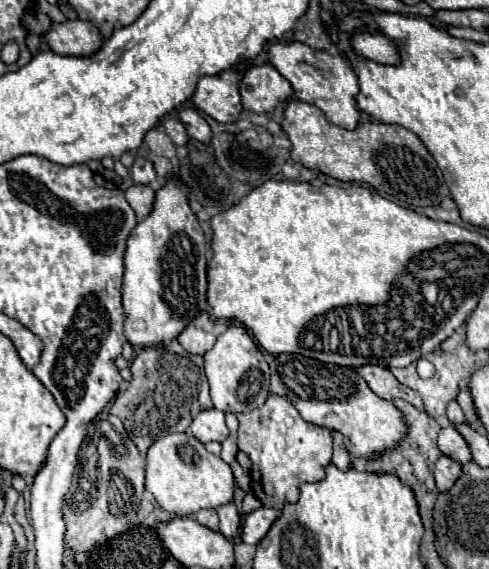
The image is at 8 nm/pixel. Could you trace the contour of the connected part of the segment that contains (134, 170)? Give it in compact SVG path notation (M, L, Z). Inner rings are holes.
M135 157L135 163L131 167L131 177L135 183L141 183L141 185L149 185L151 181L155 181L157 173L153 169L153 163L145 157Z

